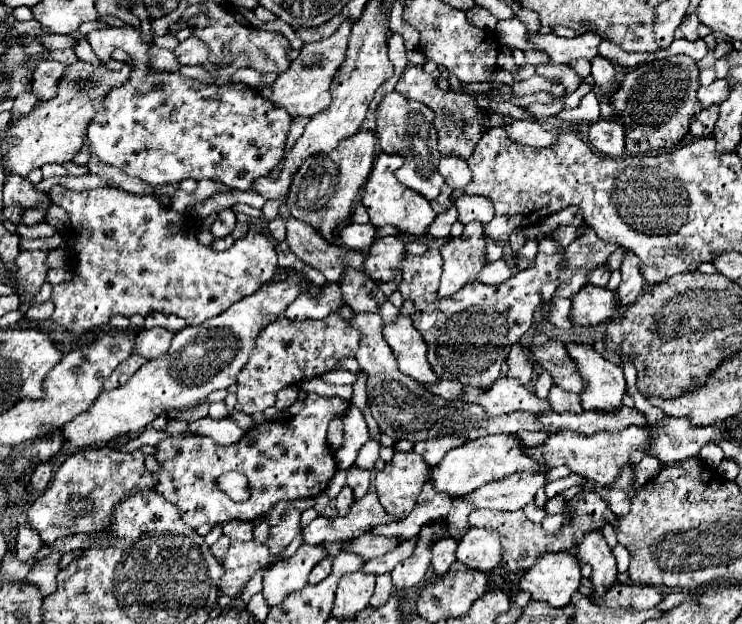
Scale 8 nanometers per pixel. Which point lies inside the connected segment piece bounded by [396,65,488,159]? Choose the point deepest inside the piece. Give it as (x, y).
(458, 121)

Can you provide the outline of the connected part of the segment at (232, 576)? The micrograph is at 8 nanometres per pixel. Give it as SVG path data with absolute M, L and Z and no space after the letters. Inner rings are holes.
M234 541L228 547L228 553L222 561L226 573L220 581L220 591L228 597L236 597L242 593L246 583L252 579L254 573L272 565L272 555L266 545L258 541L240 543Z

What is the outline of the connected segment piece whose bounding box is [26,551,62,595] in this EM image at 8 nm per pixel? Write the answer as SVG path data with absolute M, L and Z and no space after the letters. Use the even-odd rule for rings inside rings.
M60 551L50 553L48 557L36 561L28 573L28 581L34 583L36 587L40 587L42 595L52 595L52 591L56 591L56 575L60 573Z

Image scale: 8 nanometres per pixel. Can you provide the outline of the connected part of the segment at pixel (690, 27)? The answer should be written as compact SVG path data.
M696 13L686 15L684 21L682 21L682 25L680 25L680 29L682 29L682 33L684 33L684 39L688 39L688 41L698 39L698 27L700 27L698 15L696 15Z

